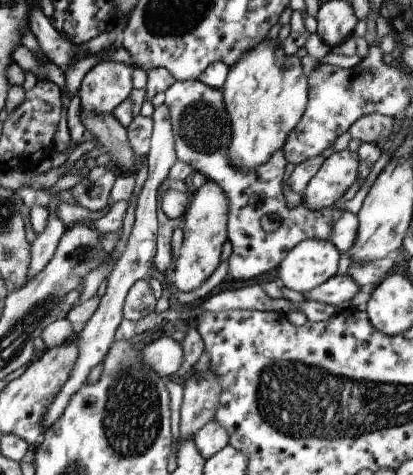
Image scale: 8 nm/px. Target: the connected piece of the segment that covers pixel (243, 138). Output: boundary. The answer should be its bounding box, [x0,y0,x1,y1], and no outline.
[222,38,309,170]

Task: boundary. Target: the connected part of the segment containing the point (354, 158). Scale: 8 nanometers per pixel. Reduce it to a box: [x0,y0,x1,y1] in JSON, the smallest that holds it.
[302,148,359,209]

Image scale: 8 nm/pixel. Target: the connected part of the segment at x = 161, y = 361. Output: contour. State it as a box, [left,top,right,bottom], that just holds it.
[142,337,184,378]

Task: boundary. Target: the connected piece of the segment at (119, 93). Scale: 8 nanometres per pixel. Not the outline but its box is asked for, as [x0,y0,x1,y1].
[79,61,134,116]

